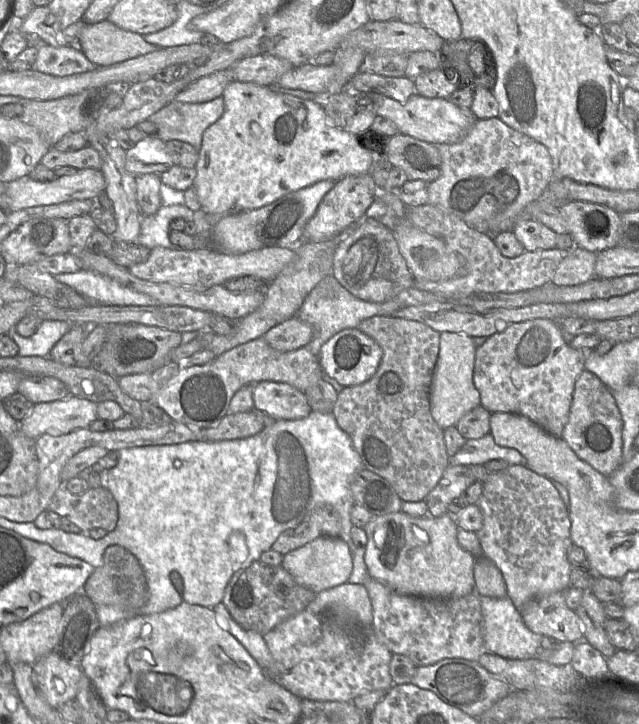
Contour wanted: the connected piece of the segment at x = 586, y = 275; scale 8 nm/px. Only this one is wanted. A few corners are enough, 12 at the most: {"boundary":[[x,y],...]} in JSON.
{"boundary":[[574,247],[551,283],[573,286],[593,279],[596,252]]}

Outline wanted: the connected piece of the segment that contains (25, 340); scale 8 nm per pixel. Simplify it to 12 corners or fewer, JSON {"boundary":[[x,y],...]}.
{"boundary":[[43,320],[30,337],[9,335],[19,356],[49,357],[70,328],[65,321]]}

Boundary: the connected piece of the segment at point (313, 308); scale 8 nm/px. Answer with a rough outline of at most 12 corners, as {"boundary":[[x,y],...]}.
{"boundary":[[333,275],[306,296],[297,317],[313,328],[319,356],[341,330],[400,310],[396,299],[360,300]]}

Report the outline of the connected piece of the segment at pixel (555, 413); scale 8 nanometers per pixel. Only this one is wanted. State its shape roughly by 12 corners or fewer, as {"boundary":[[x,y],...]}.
{"boundary":[[558,321],[510,324],[477,347],[491,413],[560,438],[586,353]]}

